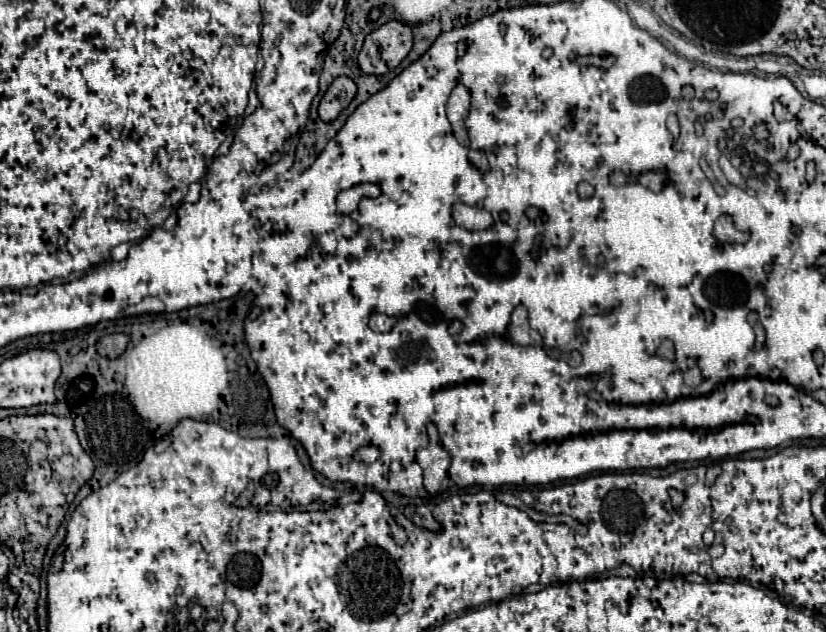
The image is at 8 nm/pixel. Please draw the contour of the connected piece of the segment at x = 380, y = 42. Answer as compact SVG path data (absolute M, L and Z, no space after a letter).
M391 20L365 36L359 66L365 74L387 74L411 50L413 34L405 22Z

